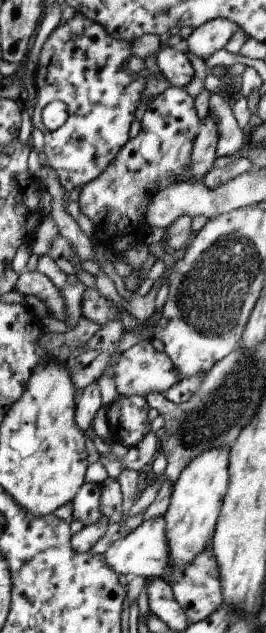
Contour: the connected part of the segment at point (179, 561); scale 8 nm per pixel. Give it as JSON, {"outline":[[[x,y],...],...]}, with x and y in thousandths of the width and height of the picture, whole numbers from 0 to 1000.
{"outline":[[[861,706],[771,709],[695,735],[669,757],[647,765],[639,796],[617,820],[647,896],[680,904],[805,847],[816,820],[857,773],[861,712]]]}

